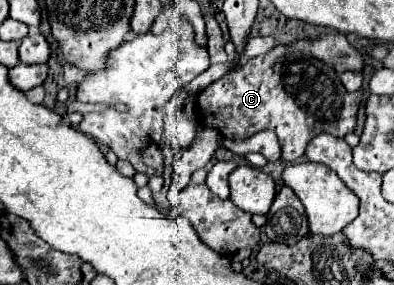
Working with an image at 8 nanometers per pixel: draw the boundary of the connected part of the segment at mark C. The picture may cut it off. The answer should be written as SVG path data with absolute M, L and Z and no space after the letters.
M277 45L269 53L249 59L231 75L221 77L219 81L205 87L203 93L199 93L197 97L197 115L199 121L203 117L205 123L211 121L215 127L219 127L221 135L231 141L249 139L251 135L263 129L273 129L279 137L281 159L297 161L299 157L305 155L307 143L319 133L329 133L333 137L345 137L347 133L353 133L357 125L357 111L361 107L361 99L363 99L363 89L355 93L347 93L335 69L331 69L331 65L315 59L311 53L301 51L297 45Z

